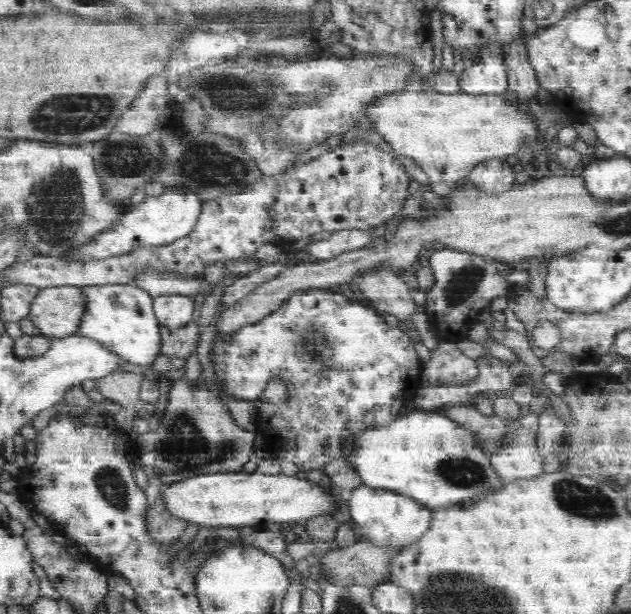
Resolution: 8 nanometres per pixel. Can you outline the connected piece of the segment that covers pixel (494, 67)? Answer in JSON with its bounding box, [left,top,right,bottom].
[456,51,508,94]

